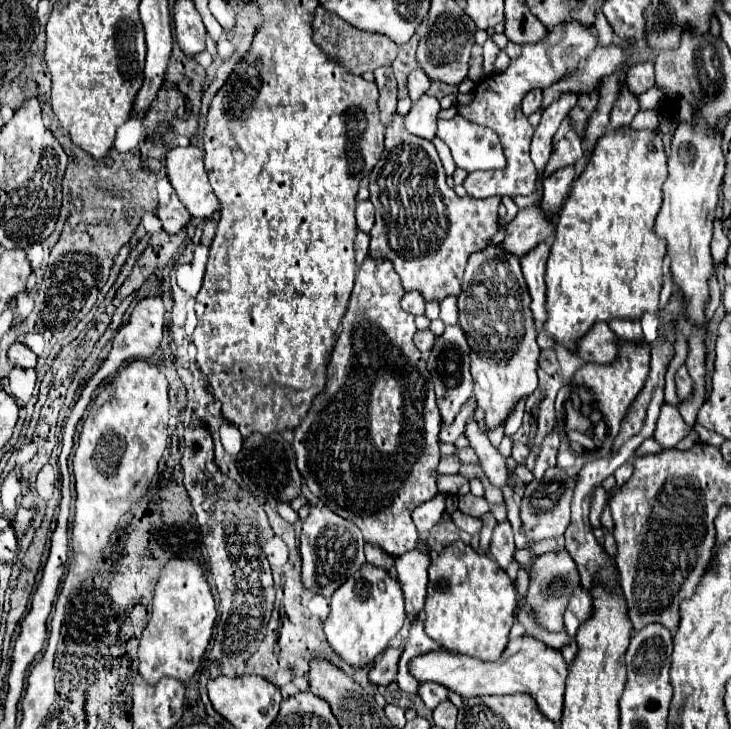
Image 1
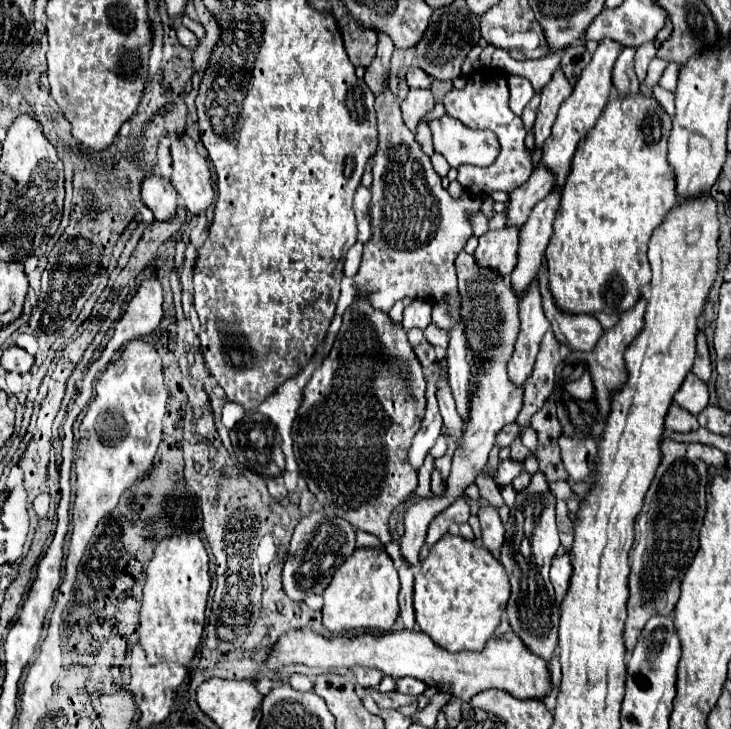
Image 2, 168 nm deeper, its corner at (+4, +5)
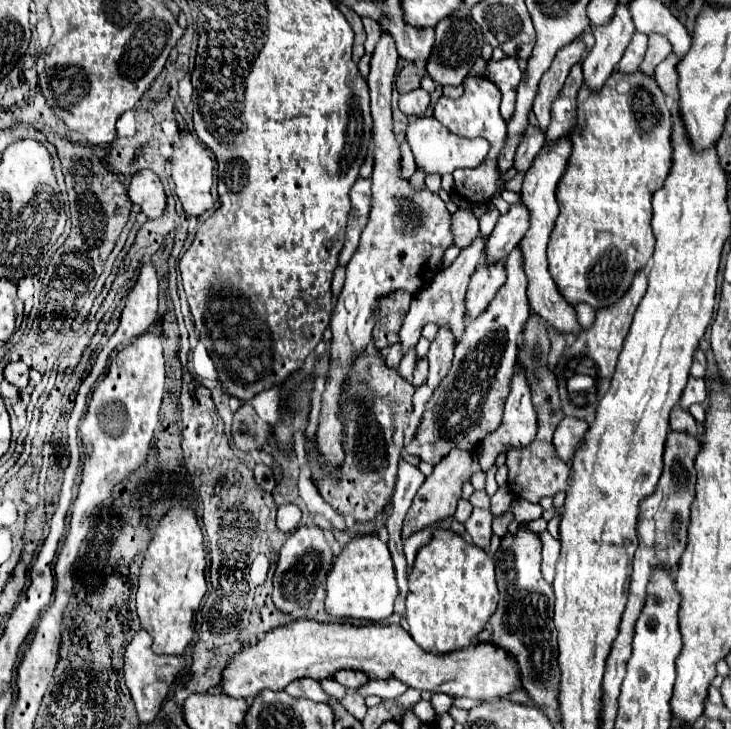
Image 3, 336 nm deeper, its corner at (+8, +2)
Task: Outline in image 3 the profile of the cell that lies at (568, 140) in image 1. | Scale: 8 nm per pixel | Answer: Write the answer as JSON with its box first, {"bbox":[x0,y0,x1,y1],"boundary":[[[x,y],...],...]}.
{"bbox":[486,203,528,263],"boundary":[[[518,203],[512,205],[512,209],[498,219],[492,235],[488,237],[486,263],[504,261],[510,251],[518,247],[524,231],[528,231],[528,211],[524,211],[524,205]]]}

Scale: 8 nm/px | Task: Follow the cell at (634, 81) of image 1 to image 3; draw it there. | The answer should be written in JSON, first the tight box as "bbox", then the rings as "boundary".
{"bbox":[640,33,672,75],"boundary":[[[658,33],[648,35],[648,39],[650,39],[650,47],[646,51],[646,57],[644,57],[644,63],[640,65],[640,69],[644,73],[652,75],[656,65],[672,53],[672,45],[670,45],[670,41],[664,35],[658,35]]]}

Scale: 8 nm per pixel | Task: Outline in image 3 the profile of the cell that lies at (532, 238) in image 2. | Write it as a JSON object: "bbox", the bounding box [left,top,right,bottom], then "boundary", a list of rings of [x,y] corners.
{"bbox":[406,249,530,465],"boundary":[[[520,249],[508,255],[506,273],[508,279],[492,301],[492,307],[488,307],[484,315],[476,317],[472,323],[466,325],[460,341],[456,343],[452,367],[428,399],[416,435],[406,445],[406,451],[410,455],[420,457],[430,465],[440,463],[440,459],[456,447],[476,451],[482,439],[496,431],[502,423],[504,403],[510,395],[510,383],[516,367],[518,339],[530,315],[530,305],[526,297],[528,279],[522,269]]]}

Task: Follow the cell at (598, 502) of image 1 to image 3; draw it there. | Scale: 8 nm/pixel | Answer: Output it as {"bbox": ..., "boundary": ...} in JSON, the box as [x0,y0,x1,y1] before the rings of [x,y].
{"bbox":[554,417,588,461],"boundary":[[[564,417],[558,423],[556,435],[554,435],[554,447],[556,447],[556,453],[564,461],[568,461],[574,455],[586,429],[588,429],[588,423],[584,419],[576,419],[576,417]]]}

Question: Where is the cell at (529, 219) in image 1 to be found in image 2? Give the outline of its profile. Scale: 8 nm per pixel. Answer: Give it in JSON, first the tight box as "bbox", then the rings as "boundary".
{"bbox":[474,226,520,276],"boundary":[[[504,226],[500,230],[490,230],[480,236],[480,244],[474,258],[480,266],[494,268],[502,276],[510,276],[516,266],[520,228]]]}

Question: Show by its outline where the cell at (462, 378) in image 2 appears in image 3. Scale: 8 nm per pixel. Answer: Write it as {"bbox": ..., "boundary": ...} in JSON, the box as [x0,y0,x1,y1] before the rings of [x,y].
{"bbox":[400,235,486,355],"boundary":[[[478,235],[468,247],[464,247],[460,251],[460,255],[456,257],[456,261],[448,269],[442,269],[428,287],[424,287],[418,295],[414,295],[410,311],[408,311],[408,315],[404,319],[404,325],[400,329],[402,355],[406,355],[412,347],[416,347],[416,343],[420,339],[422,325],[426,325],[426,323],[450,325],[450,329],[452,329],[452,333],[454,333],[456,339],[462,335],[462,331],[466,327],[466,323],[464,323],[464,291],[468,287],[468,281],[470,281],[472,273],[476,271],[476,267],[484,259],[484,249],[486,249],[486,239],[482,235]]]}

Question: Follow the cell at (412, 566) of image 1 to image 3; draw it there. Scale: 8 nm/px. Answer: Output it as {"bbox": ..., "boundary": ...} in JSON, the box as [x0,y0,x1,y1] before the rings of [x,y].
{"bbox":[402,451,480,539],"boundary":[[[450,451],[436,467],[434,473],[430,477],[426,477],[426,481],[422,483],[420,491],[416,493],[412,507],[408,509],[408,515],[404,519],[404,527],[402,527],[402,539],[408,539],[412,533],[422,531],[424,527],[438,523],[440,519],[448,519],[454,515],[456,511],[456,503],[460,499],[462,493],[462,485],[466,479],[470,479],[470,475],[474,475],[476,471],[480,471],[478,465],[478,455],[476,451]]]}

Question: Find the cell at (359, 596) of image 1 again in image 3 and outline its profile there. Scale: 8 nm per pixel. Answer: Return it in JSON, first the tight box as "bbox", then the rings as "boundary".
{"bbox":[326,533,398,623],"boundary":[[[376,533],[370,535],[358,535],[354,537],[336,557],[334,569],[326,579],[326,611],[334,617],[352,617],[352,619],[364,619],[364,621],[374,621],[380,623],[392,615],[392,605],[394,599],[398,597],[398,585],[396,585],[396,573],[394,573],[394,563],[392,555],[388,551],[388,545],[380,541]]]}

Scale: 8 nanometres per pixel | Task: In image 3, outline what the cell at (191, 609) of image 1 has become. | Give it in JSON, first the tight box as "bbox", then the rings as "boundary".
{"bbox":[136,505,206,655],"boundary":[[[178,505],[170,509],[158,523],[156,533],[146,549],[144,563],[140,567],[140,581],[138,581],[138,593],[136,593],[136,611],[142,621],[142,627],[152,635],[154,643],[152,649],[156,649],[160,655],[182,655],[186,645],[192,641],[194,635],[194,613],[200,607],[200,601],[206,593],[206,555],[204,555],[204,541],[202,531],[198,527],[198,519],[192,507]]]}

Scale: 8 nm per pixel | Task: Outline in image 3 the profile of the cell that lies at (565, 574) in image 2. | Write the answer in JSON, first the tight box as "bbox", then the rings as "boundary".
{"bbox":[540,531,560,583],"boundary":[[[548,531],[540,533],[540,543],[542,543],[542,575],[548,583],[554,579],[554,567],[560,557],[560,541],[554,539]]]}

